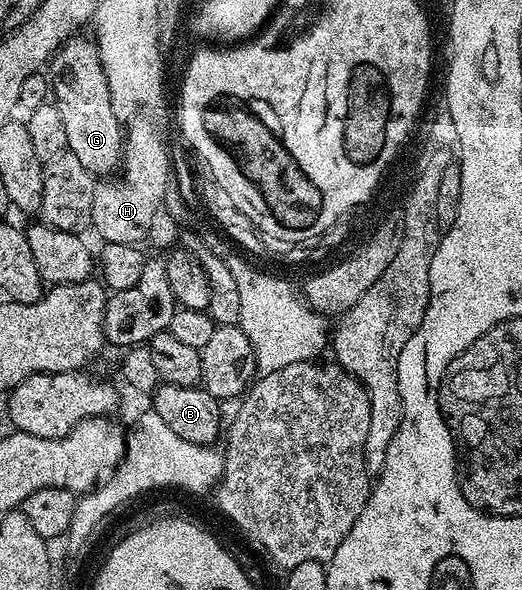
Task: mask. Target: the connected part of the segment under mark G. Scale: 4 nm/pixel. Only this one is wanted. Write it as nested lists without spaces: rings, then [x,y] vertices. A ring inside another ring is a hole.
[[[85,33],[74,35],[61,44],[51,60],[51,67],[61,71],[57,83],[55,79],[55,102],[63,117],[63,127],[67,129],[67,149],[79,157],[79,162],[94,176],[112,176],[123,158],[123,123],[111,101],[96,38],[89,36],[88,39]]]

